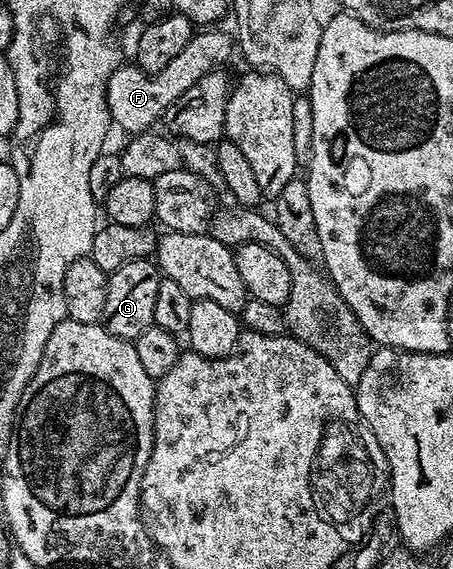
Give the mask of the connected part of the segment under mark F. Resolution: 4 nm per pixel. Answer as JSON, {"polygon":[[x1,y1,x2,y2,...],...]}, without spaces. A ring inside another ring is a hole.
{"polygon":[[199,31,185,43,183,50,176,58,163,67,159,73,146,73,134,63,120,64,118,69,109,75,107,84,107,106,111,112,111,120,116,126,119,125,127,132,127,135,146,133,152,128,158,118,166,114,176,99,193,87,198,79,211,73,213,70,225,65,225,61,233,53,233,41,223,33,211,33,215,31]]}

